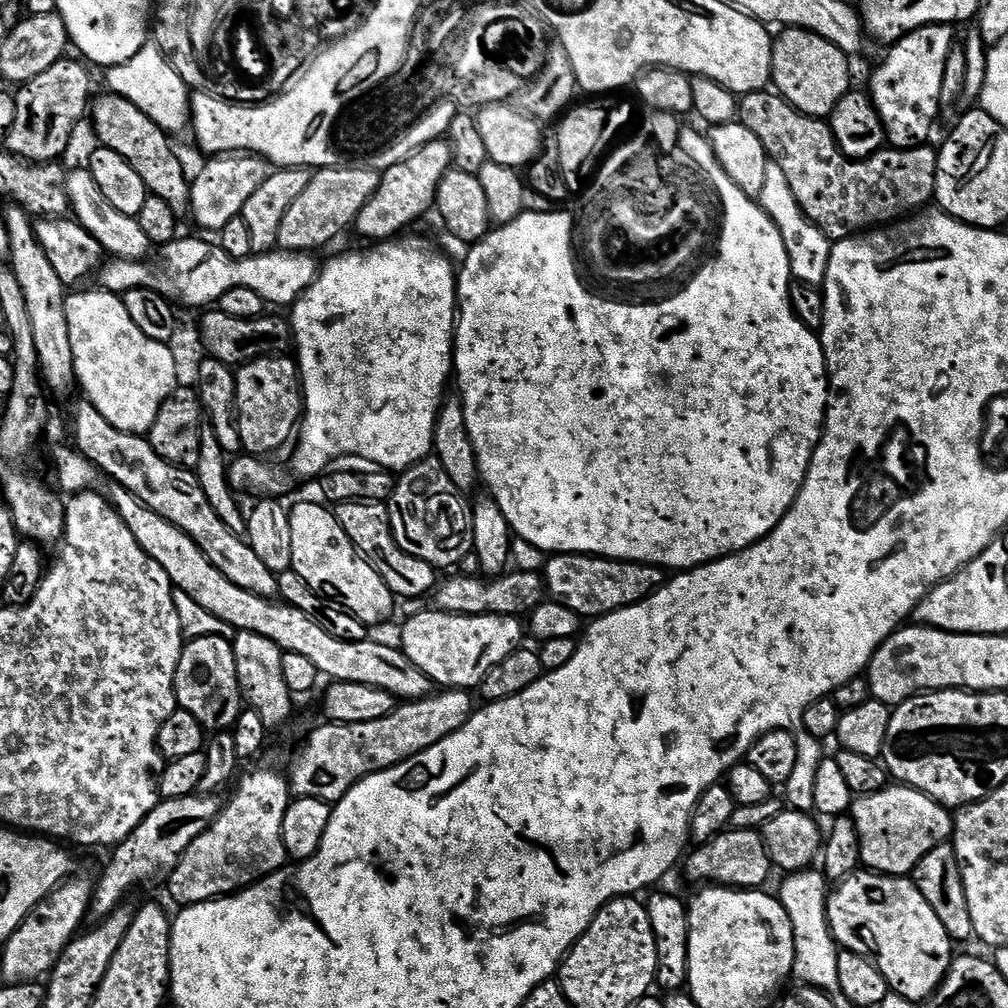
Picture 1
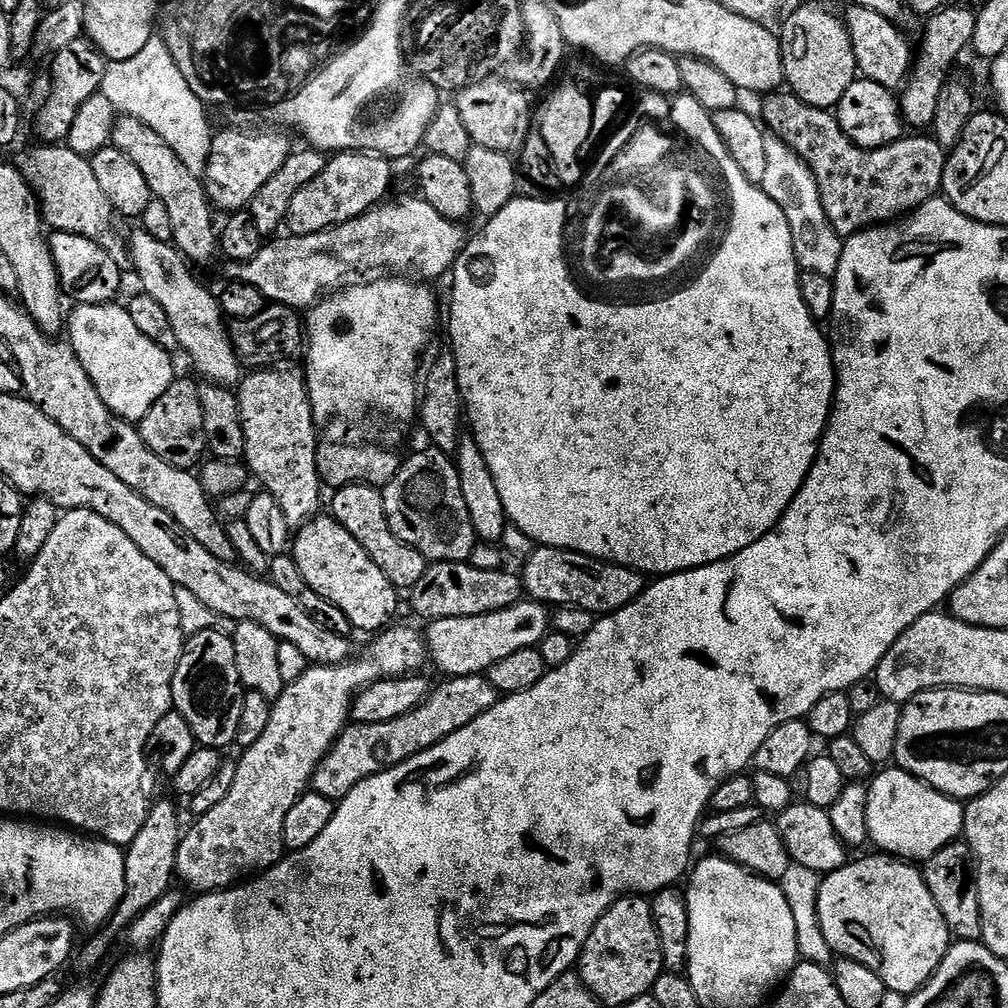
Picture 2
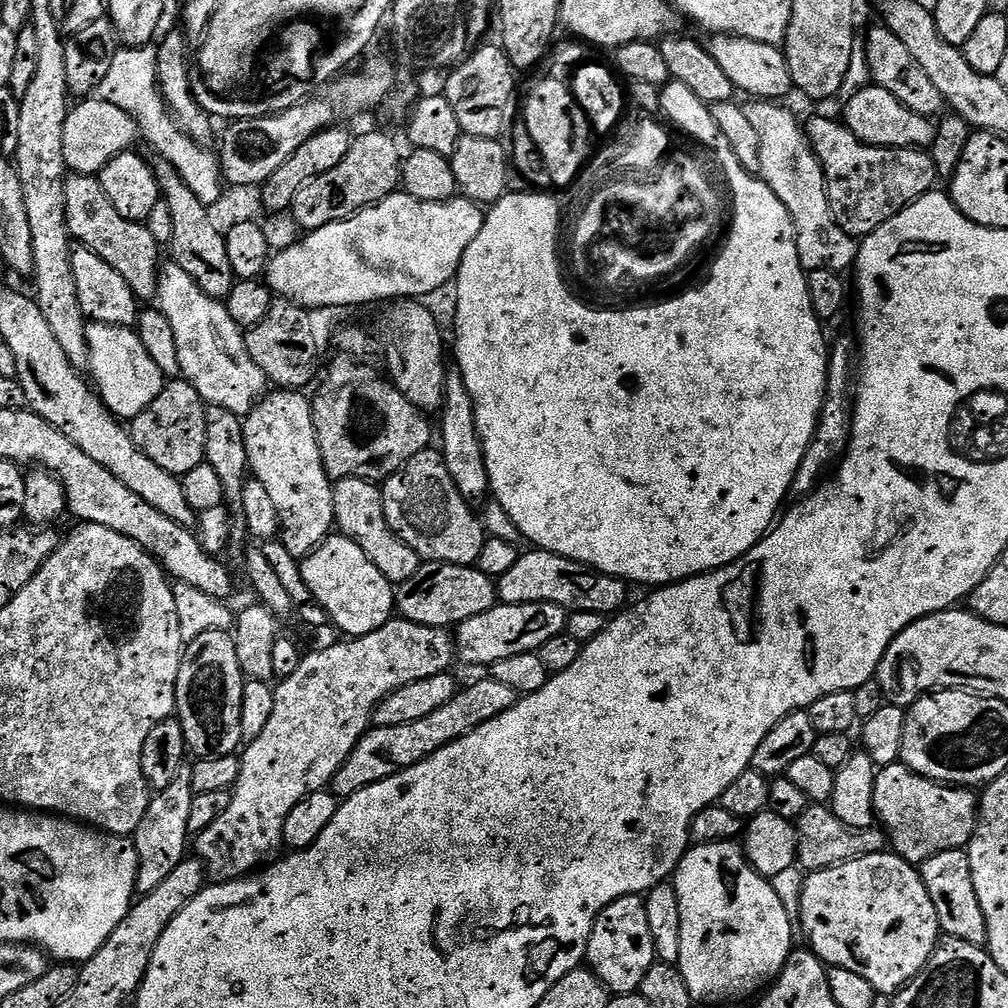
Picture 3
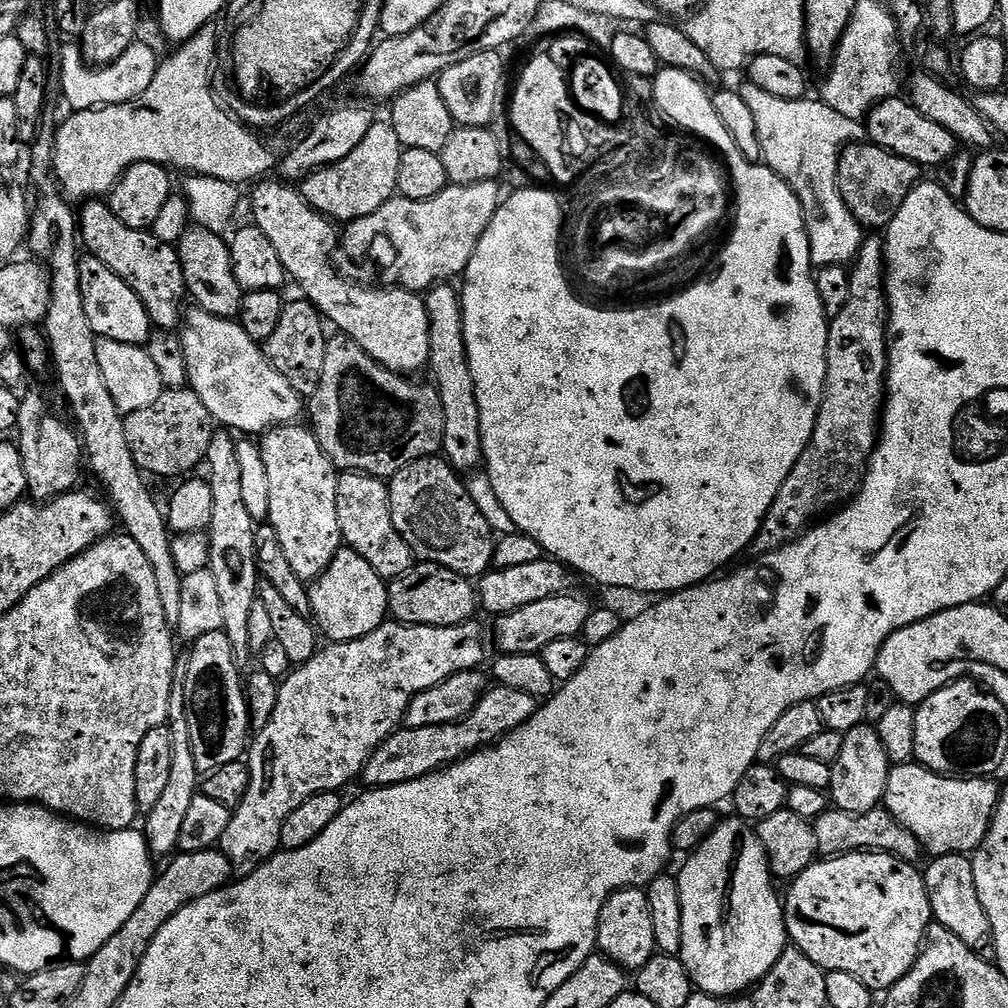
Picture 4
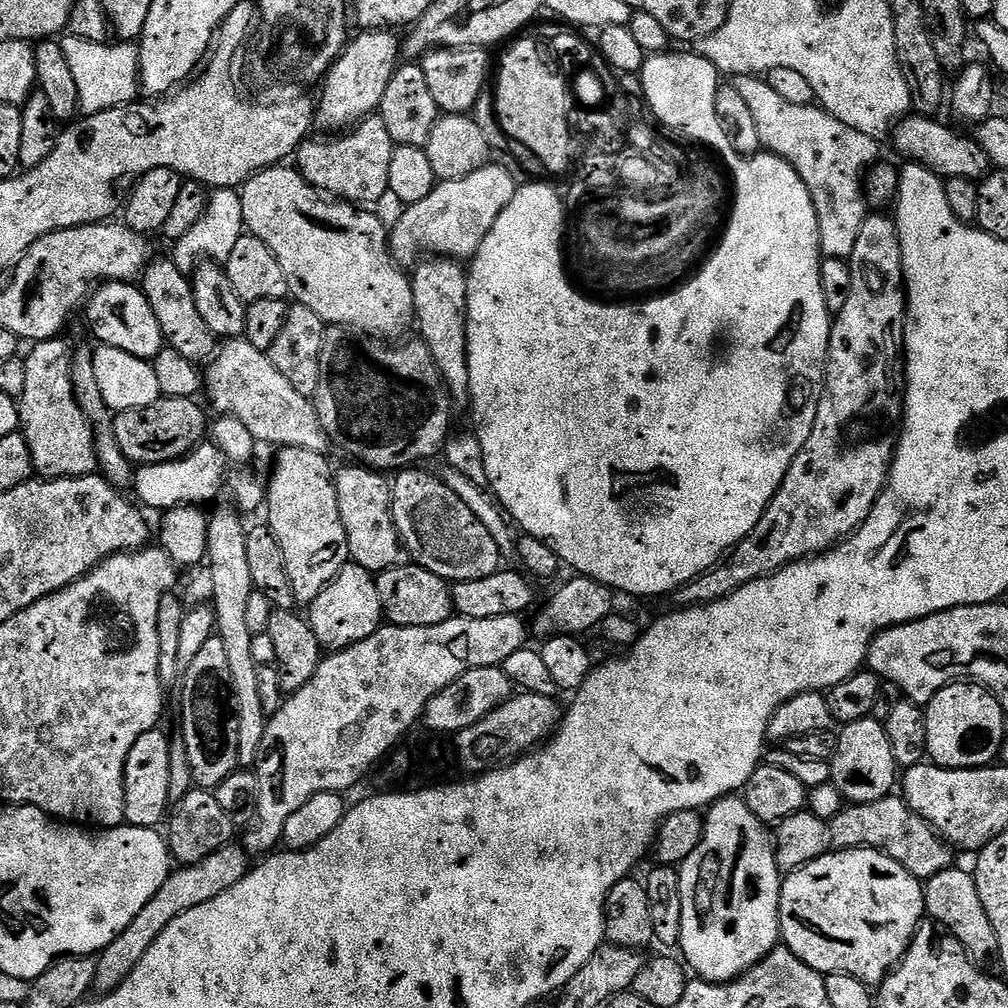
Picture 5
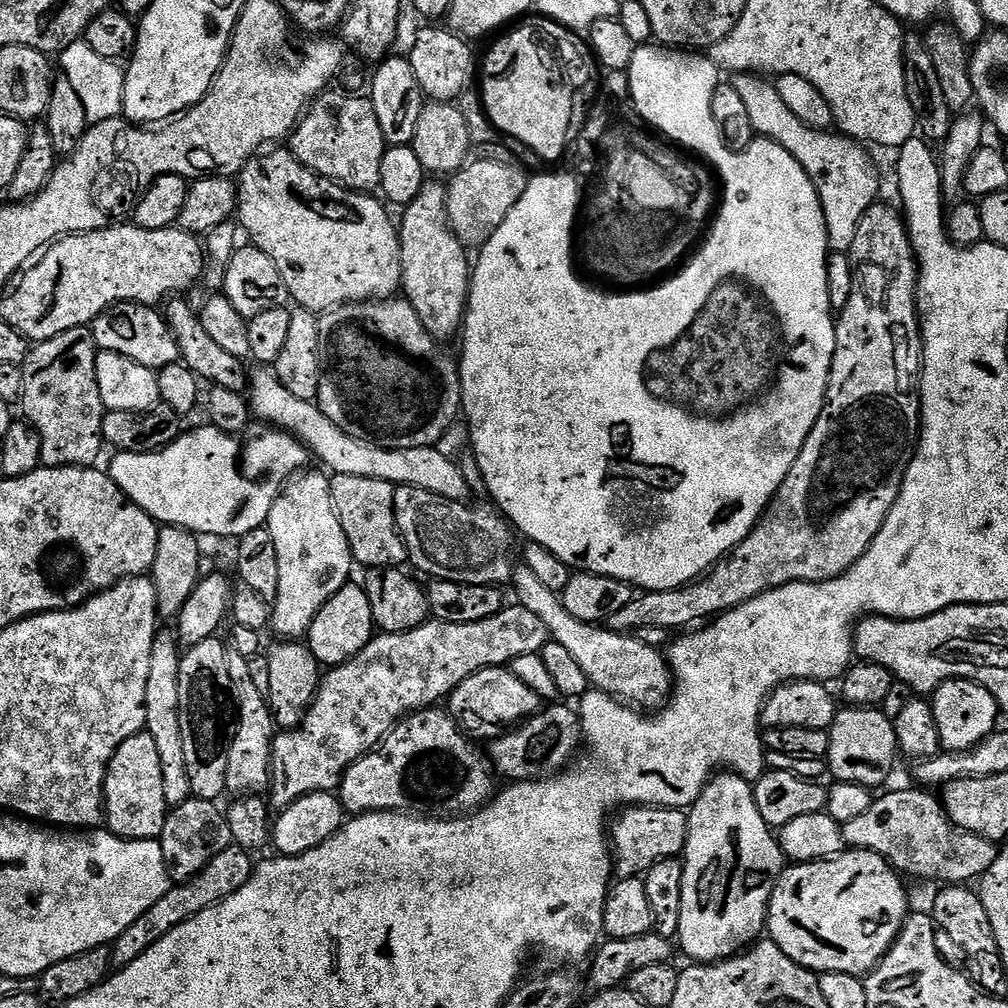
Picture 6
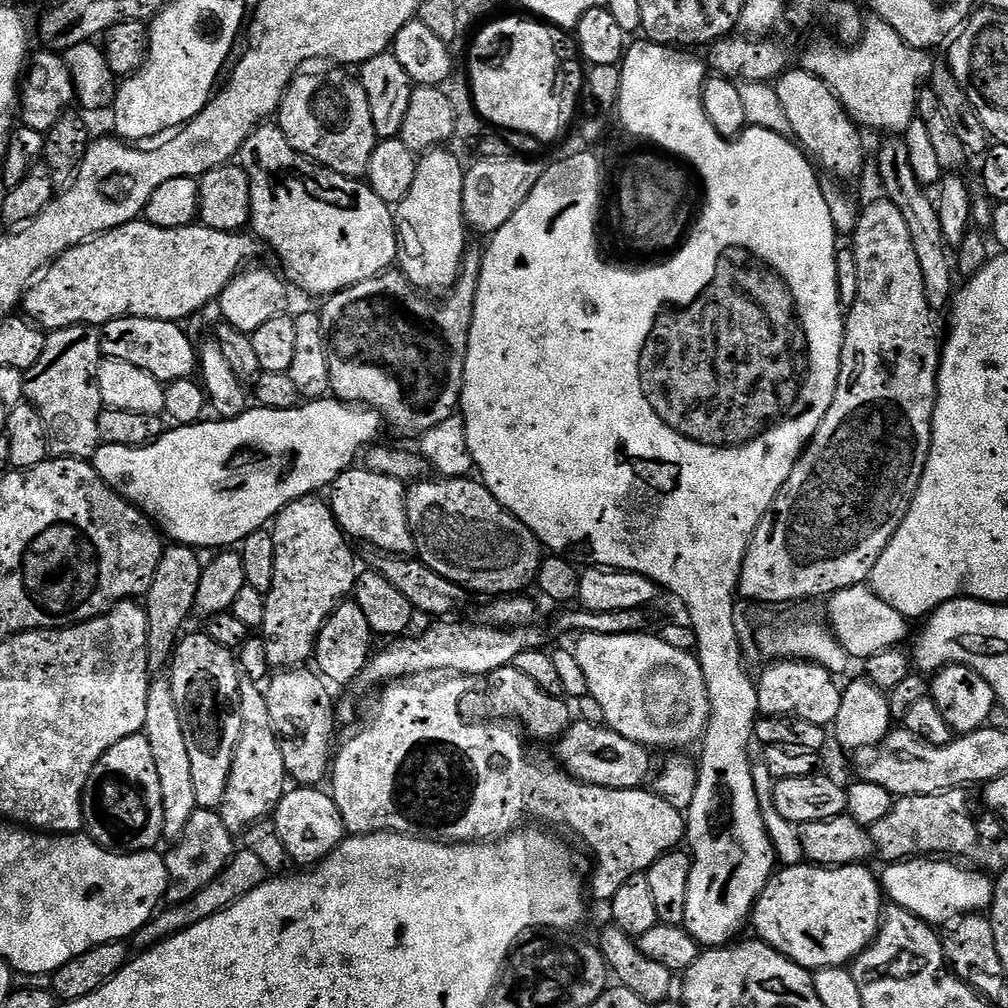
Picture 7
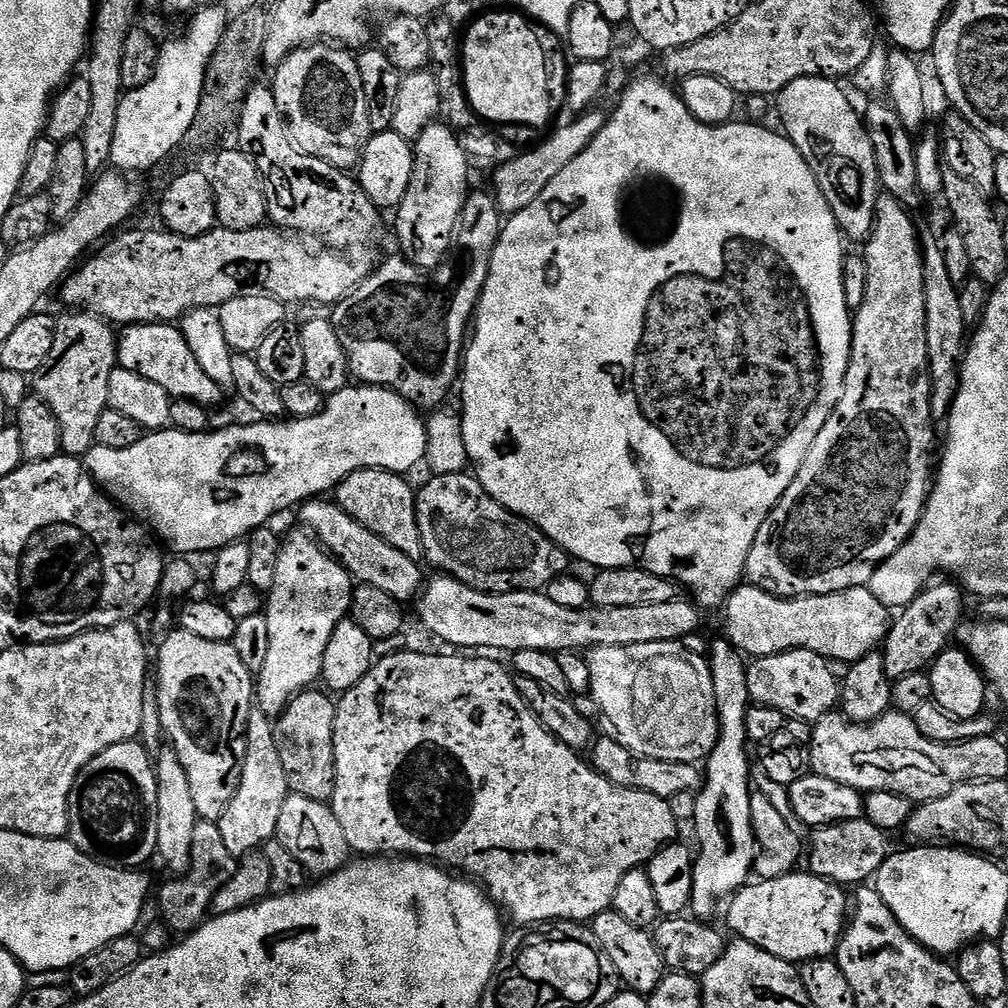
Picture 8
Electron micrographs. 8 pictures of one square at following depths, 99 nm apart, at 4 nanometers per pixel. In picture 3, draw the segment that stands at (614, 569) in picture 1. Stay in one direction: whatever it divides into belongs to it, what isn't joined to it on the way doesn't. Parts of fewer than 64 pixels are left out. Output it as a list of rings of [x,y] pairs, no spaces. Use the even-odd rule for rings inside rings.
[[[528,550],[525,556],[515,557],[510,570],[498,578],[498,600],[501,604],[557,604],[569,613],[594,611],[615,614],[629,603],[629,585],[617,576],[602,574],[596,568],[553,552]]]

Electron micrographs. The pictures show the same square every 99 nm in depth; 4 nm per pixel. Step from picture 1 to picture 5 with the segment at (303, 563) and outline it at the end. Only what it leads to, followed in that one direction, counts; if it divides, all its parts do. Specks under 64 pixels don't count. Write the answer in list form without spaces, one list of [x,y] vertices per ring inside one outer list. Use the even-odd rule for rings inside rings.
[[[344,564],[336,577],[324,587],[322,594],[318,594],[318,598],[314,598],[314,602],[307,605],[306,619],[314,630],[314,638],[318,638],[321,649],[329,653],[340,652],[370,638],[370,634],[381,628],[384,620],[376,576],[357,564]]]

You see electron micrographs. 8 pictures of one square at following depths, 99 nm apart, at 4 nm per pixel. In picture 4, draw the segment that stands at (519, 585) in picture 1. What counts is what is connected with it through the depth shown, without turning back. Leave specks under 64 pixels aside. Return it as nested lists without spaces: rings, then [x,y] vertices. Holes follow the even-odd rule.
[[[417,563],[406,574],[388,584],[388,610],[393,621],[414,626],[434,626],[435,628],[449,628],[459,624],[467,624],[478,612],[478,588],[469,577],[458,574],[454,570],[446,570],[446,566]]]

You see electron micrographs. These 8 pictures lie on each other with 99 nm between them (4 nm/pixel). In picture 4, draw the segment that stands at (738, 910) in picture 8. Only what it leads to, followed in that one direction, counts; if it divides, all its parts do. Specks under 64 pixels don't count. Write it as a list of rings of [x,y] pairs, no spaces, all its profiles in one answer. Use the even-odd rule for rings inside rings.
[[[851,852],[845,856],[834,856],[831,858],[817,859],[809,866],[801,876],[795,877],[791,881],[788,896],[783,897],[784,905],[784,925],[788,931],[788,939],[810,962],[814,962],[819,968],[824,969],[825,973],[841,972],[842,974],[854,974],[873,993],[880,994],[885,990],[894,987],[909,970],[916,965],[916,959],[926,943],[928,925],[933,923],[932,907],[928,891],[924,885],[924,878],[921,869],[915,864],[907,864],[905,860],[900,860],[896,856],[891,856],[889,852]]]

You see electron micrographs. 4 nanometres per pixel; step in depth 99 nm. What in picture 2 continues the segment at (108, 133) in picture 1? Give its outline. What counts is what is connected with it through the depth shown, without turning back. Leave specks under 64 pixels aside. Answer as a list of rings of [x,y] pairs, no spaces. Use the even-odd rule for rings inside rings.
[[[121,115],[112,128],[111,147],[117,148],[119,155],[133,164],[146,178],[155,199],[166,202],[170,210],[170,223],[174,226],[174,244],[181,255],[193,265],[208,264],[218,256],[218,224],[212,221],[213,205],[210,203],[201,177],[186,168],[182,158],[166,146],[166,138],[133,116]]]

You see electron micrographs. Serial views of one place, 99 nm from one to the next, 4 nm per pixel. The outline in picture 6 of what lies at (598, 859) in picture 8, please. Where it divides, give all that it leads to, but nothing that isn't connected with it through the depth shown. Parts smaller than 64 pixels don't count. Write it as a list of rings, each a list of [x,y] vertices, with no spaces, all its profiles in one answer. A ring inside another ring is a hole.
[[[433,706],[405,716],[380,741],[380,747],[373,748],[344,771],[338,795],[345,813],[402,812],[419,814],[425,818],[455,818],[484,807],[494,795],[494,769],[485,753],[481,749],[479,752],[471,743],[475,744],[460,731],[443,707]],[[629,806],[615,820],[616,825],[613,828],[611,825],[610,828],[610,847],[614,853],[614,872],[619,879],[643,877],[658,862],[677,859],[686,846],[687,811],[678,808]]]

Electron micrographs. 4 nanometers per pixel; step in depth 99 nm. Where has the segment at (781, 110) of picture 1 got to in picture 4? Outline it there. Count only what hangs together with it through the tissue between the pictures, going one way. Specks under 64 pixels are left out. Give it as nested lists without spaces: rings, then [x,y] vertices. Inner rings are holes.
[[[852,142],[840,154],[839,190],[846,206],[865,230],[884,230],[902,210],[910,190],[921,183],[921,165],[910,162],[871,142]],[[872,228],[872,229],[871,229]],[[880,228],[880,229],[876,229]]]

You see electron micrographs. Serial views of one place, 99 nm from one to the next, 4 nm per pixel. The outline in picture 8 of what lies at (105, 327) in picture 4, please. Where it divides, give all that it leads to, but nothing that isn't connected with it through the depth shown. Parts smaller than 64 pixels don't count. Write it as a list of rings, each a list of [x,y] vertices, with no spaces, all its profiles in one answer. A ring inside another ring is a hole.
[[[175,323],[127,325],[116,341],[116,359],[119,367],[134,370],[134,374],[142,374],[142,378],[150,378],[150,382],[158,382],[158,386],[175,399],[198,402],[212,410],[226,396],[225,389],[220,388],[214,378],[206,378],[206,370],[198,366],[198,358],[194,358],[190,346],[186,346],[186,338]]]

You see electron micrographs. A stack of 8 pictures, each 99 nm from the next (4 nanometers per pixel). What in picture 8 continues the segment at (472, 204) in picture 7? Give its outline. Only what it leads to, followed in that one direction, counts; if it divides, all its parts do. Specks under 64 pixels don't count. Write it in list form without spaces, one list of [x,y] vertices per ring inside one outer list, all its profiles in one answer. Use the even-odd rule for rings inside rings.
[[[596,111],[579,113],[573,119],[576,120],[573,124],[562,125],[553,136],[545,138],[544,144],[529,152],[521,151],[513,160],[499,165],[494,195],[501,213],[515,214],[526,210],[526,206],[530,206],[530,202],[534,202],[534,198],[538,198],[538,194],[542,194],[542,190],[546,190],[546,186],[550,186],[550,182],[554,182],[554,178],[558,178],[558,174],[562,174],[562,170],[566,170],[566,166],[570,166],[570,162],[574,162],[574,158],[578,158],[578,154],[582,154],[582,150],[586,150],[594,138],[598,138],[606,116]]]

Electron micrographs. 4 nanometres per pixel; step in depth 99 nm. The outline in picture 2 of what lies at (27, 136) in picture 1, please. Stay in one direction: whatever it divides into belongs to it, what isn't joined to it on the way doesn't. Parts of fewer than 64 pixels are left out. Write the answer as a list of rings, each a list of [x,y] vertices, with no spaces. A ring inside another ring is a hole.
[[[84,38],[70,42],[70,46],[59,49],[54,59],[56,65],[53,66],[53,73],[50,74],[48,99],[39,105],[40,121],[36,124],[41,138],[44,139],[41,141],[52,146],[67,141],[82,106],[86,106],[89,98],[101,91],[106,71],[105,57],[99,55],[97,49]]]

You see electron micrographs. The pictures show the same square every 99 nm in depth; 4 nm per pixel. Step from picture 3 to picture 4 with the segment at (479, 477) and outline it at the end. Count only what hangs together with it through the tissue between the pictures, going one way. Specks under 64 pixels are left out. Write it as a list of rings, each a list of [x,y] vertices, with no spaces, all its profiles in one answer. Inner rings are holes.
[[[445,282],[428,289],[424,296],[426,314],[430,318],[430,358],[427,371],[432,372],[431,379],[438,390],[438,398],[442,398],[442,455],[450,467],[457,473],[471,474],[484,464],[482,450],[482,422],[478,418],[478,398],[474,390],[474,377],[470,374],[470,362],[466,358],[466,338],[464,337],[464,306],[459,291],[452,289],[451,283]]]

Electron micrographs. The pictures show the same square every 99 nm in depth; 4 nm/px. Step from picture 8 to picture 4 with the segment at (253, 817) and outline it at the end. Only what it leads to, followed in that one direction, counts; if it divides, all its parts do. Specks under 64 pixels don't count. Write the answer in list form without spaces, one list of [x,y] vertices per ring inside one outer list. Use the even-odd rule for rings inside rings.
[[[217,430],[212,436],[206,461],[206,479],[210,494],[214,494],[214,514],[210,517],[210,539],[207,569],[214,576],[219,599],[222,602],[224,627],[222,631],[234,646],[237,661],[244,662],[253,655],[250,646],[250,610],[258,599],[261,574],[256,557],[257,521],[250,518],[242,499],[242,466],[238,462],[237,437],[228,430]]]

